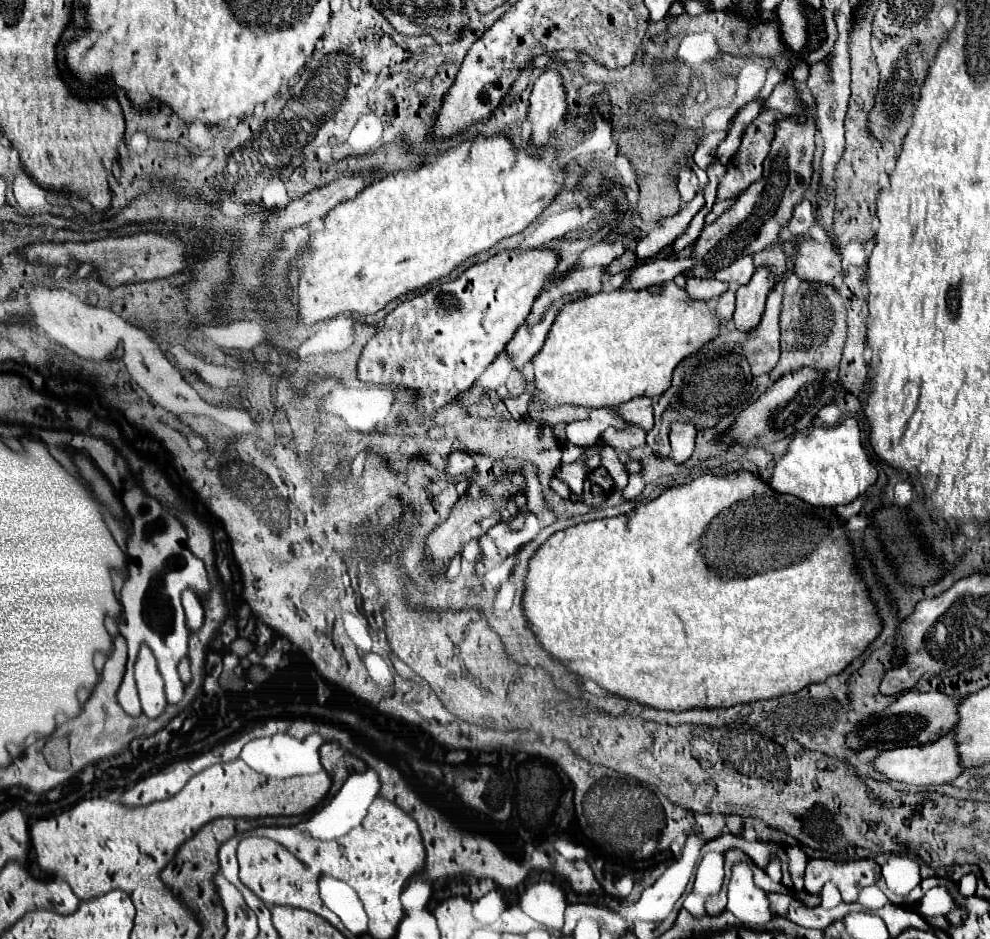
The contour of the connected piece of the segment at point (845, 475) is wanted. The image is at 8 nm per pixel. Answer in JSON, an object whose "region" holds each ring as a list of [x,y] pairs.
{"region":[[[847,418],[833,428],[813,428],[811,432],[797,434],[785,456],[777,460],[769,486],[777,494],[801,498],[813,508],[835,508],[857,500],[875,480],[877,470],[861,446],[859,426],[853,418]]]}

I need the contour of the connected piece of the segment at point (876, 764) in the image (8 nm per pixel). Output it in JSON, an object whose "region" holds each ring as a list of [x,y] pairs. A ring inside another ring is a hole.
{"region":[[[943,736],[937,742],[929,742],[929,744],[903,746],[903,748],[881,752],[873,760],[873,768],[885,780],[901,782],[905,786],[919,786],[919,788],[927,788],[933,784],[947,784],[947,782],[953,782],[961,774],[961,768],[957,762],[957,744],[949,736]]]}

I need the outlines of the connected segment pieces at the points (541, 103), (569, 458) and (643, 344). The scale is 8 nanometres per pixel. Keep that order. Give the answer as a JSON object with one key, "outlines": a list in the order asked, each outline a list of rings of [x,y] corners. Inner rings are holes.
{"outlines":[[[[543,72],[531,90],[527,114],[527,120],[531,122],[531,142],[535,148],[543,148],[551,142],[551,136],[563,122],[565,110],[565,90],[561,86],[559,72]]],[[[567,442],[563,449],[563,464],[571,464],[571,462],[577,462],[583,454],[583,448],[575,446]]],[[[673,282],[663,284],[659,294],[651,294],[649,290],[613,290],[569,302],[559,310],[543,348],[531,360],[535,370],[531,402],[537,408],[557,408],[565,404],[583,408],[613,408],[637,396],[659,398],[671,386],[675,366],[717,334],[717,316],[709,310],[707,302],[691,300],[687,292],[677,288]]]]}

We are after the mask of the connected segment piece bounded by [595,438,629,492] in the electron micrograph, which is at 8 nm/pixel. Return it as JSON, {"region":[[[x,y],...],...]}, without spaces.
{"region":[[[599,438],[597,442],[595,442],[597,446],[601,446],[601,450],[599,450],[599,458],[601,458],[601,466],[611,474],[611,478],[613,478],[613,482],[615,482],[615,490],[625,490],[625,486],[627,486],[627,478],[629,478],[629,474],[627,474],[627,470],[625,470],[625,466],[619,462],[619,456],[617,456],[617,452],[603,440],[603,438]]]}

